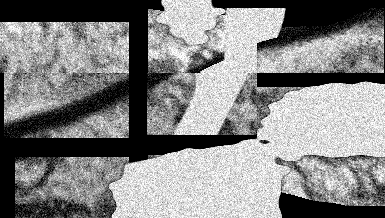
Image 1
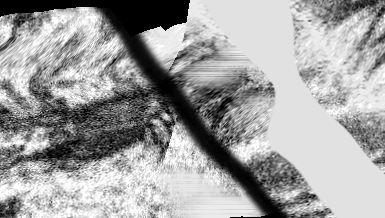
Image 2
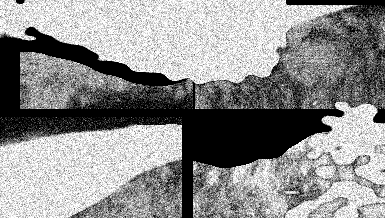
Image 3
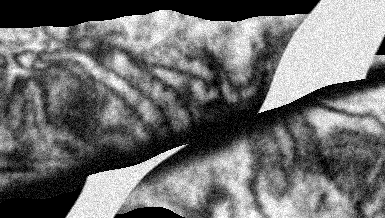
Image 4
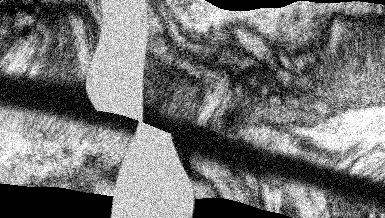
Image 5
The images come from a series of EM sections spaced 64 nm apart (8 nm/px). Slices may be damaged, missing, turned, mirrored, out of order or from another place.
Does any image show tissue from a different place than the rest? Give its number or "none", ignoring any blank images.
none

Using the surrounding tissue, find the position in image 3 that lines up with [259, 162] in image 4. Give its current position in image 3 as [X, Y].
[158, 211]

